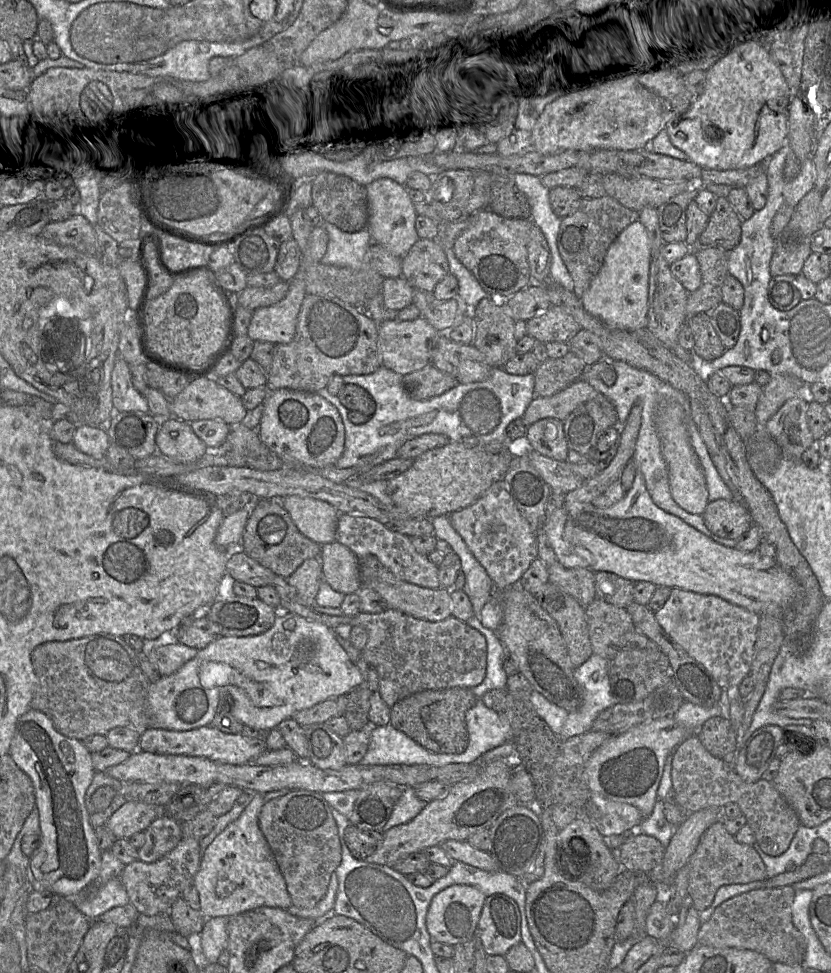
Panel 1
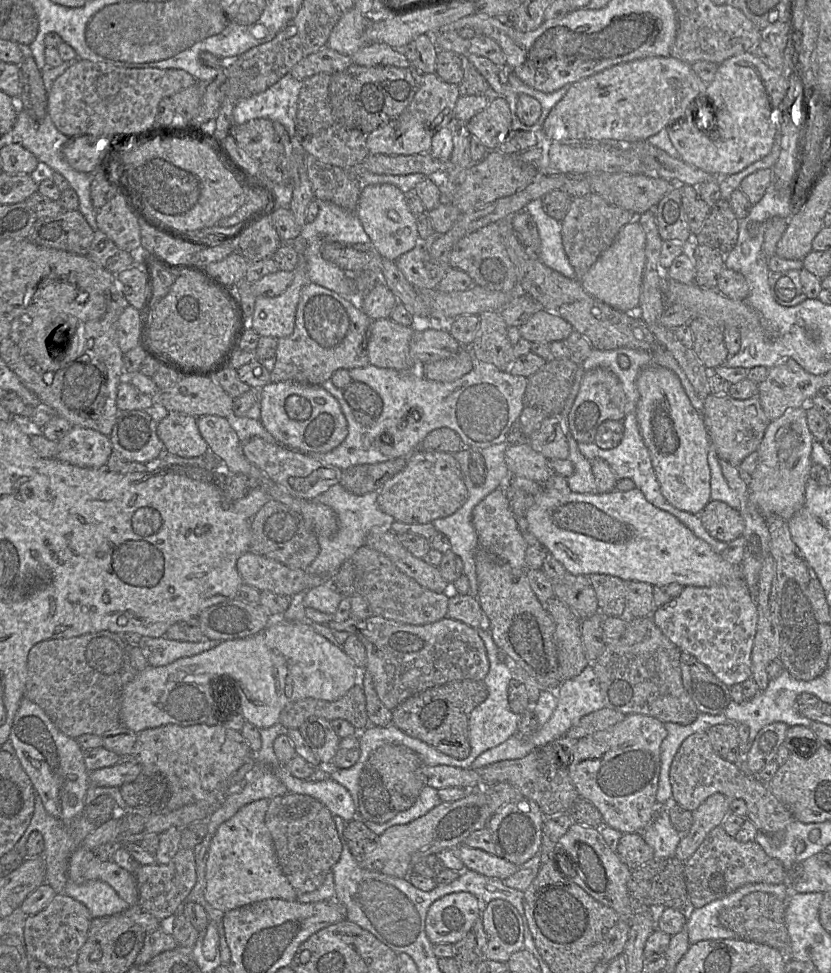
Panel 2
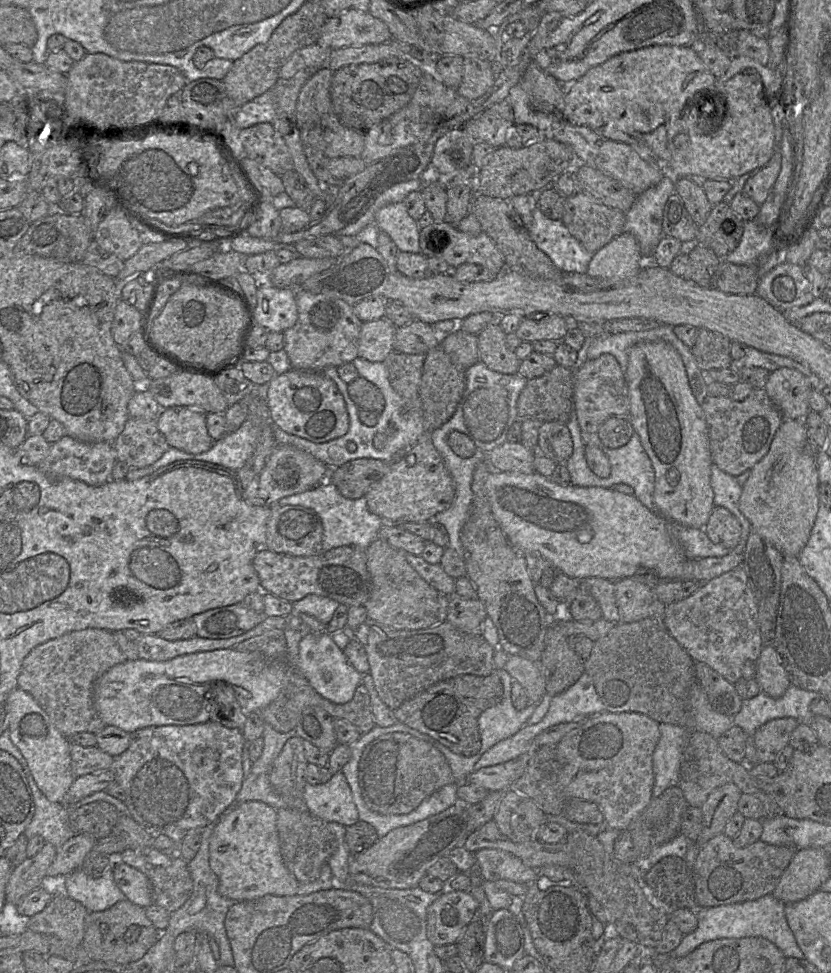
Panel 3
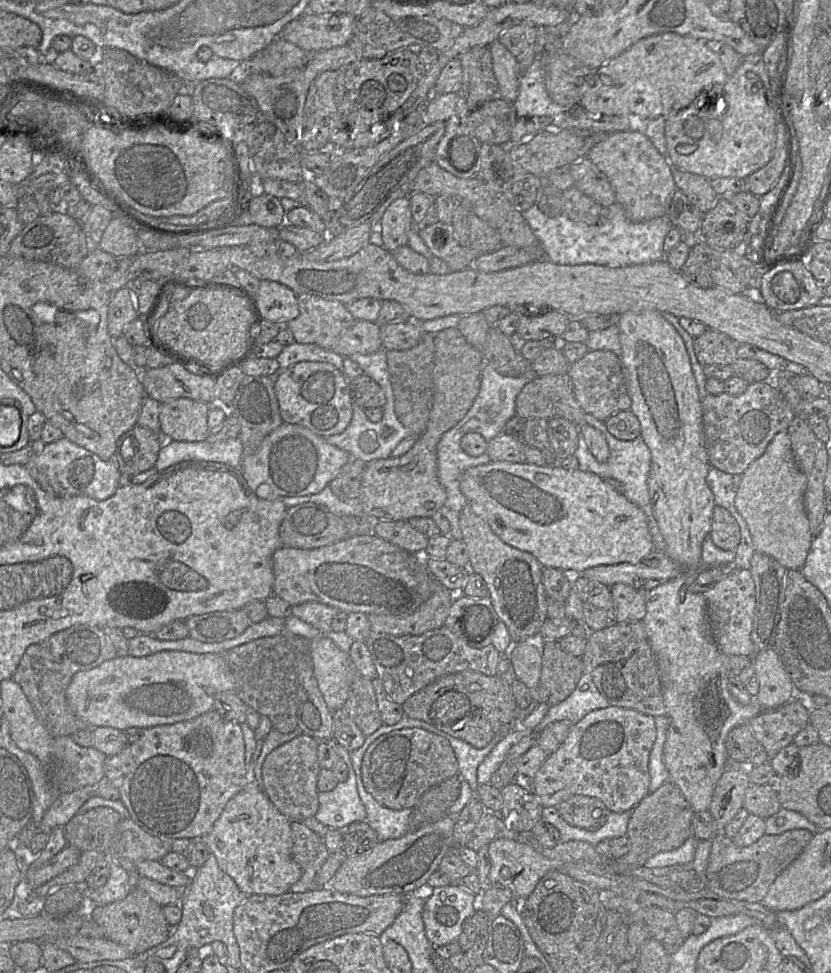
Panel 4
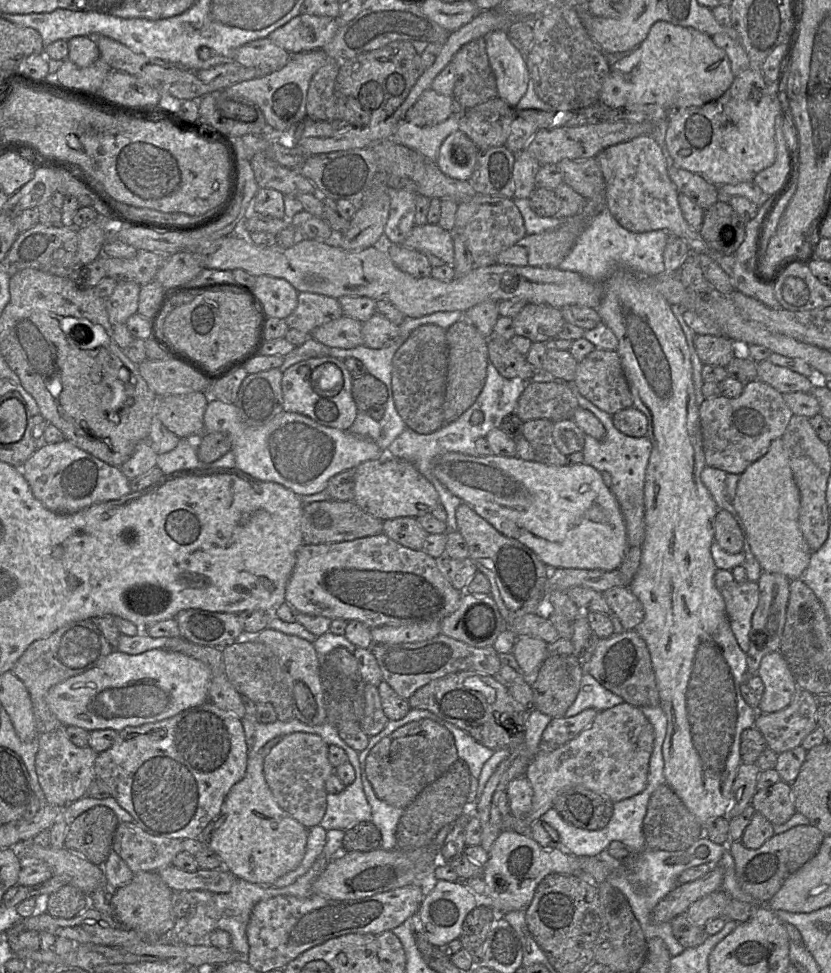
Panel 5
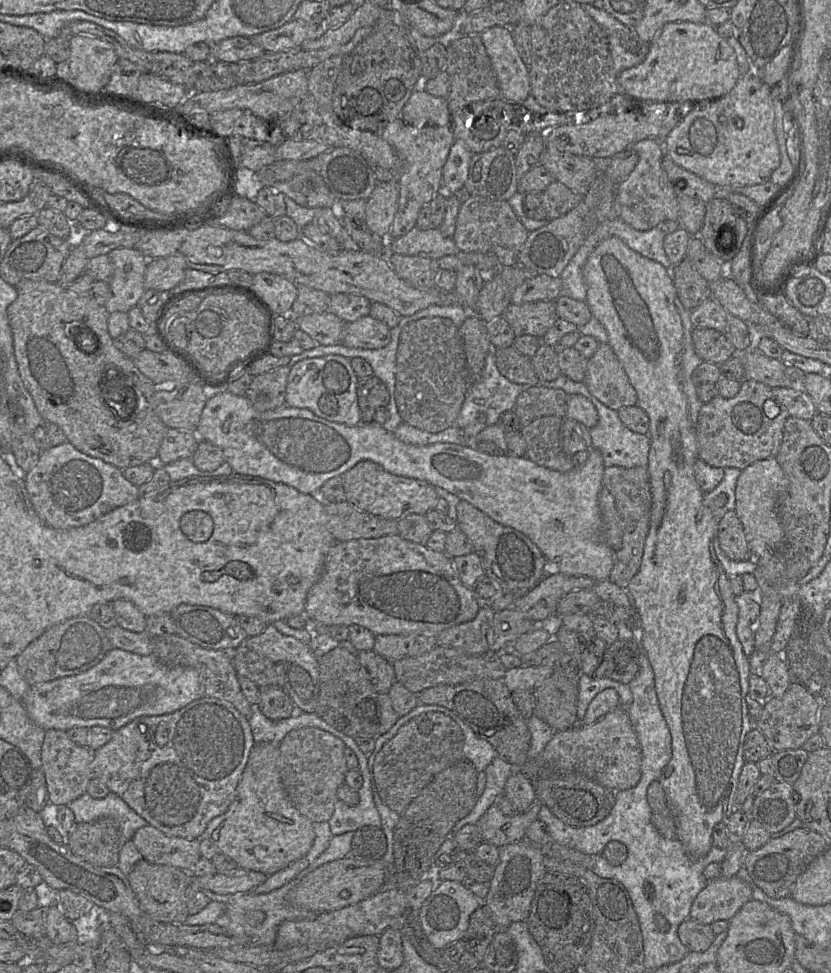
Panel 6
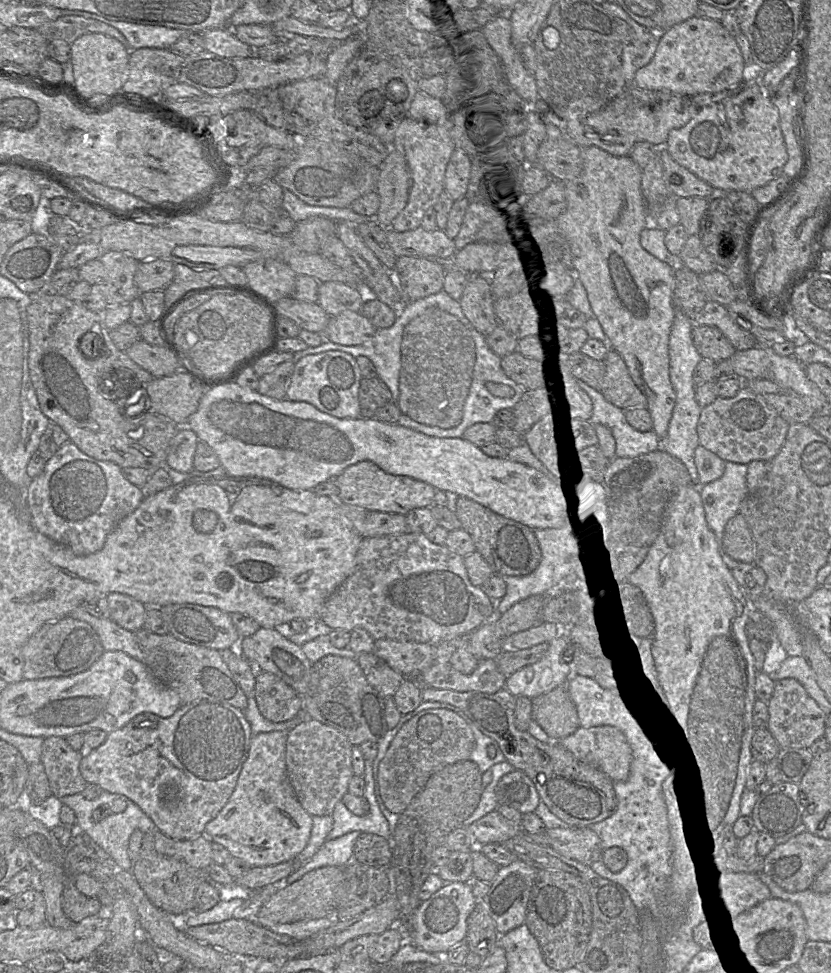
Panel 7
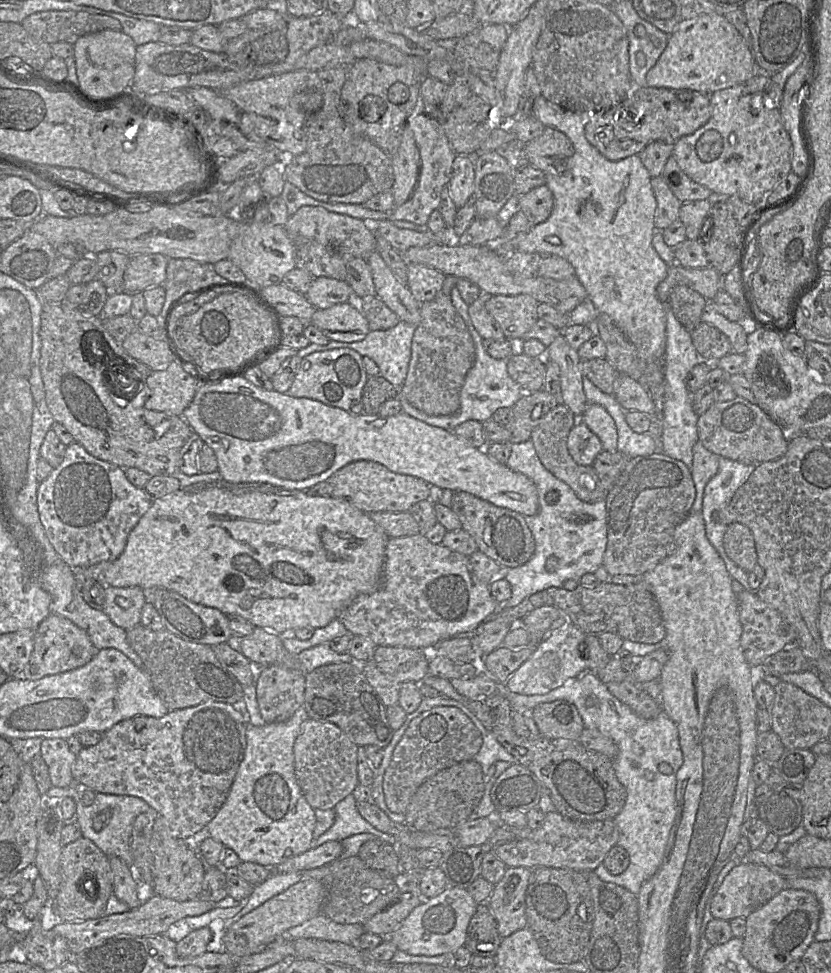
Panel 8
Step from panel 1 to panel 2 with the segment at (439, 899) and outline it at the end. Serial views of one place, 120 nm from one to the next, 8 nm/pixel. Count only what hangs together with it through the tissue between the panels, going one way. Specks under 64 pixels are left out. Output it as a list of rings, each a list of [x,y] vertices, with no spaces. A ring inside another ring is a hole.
[[[456,892],[434,901],[429,907],[425,928],[433,944],[455,944],[472,930],[481,916],[481,902],[471,893]]]

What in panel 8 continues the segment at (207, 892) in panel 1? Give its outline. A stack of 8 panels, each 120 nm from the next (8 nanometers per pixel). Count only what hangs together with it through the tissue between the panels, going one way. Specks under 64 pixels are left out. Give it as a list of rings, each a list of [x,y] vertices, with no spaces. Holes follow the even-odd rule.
[[[302,706],[284,722],[249,725],[247,729],[244,758],[223,806],[207,825],[208,835],[234,850],[242,862],[273,869],[311,848],[316,814],[297,782],[293,751],[294,742],[308,719]]]

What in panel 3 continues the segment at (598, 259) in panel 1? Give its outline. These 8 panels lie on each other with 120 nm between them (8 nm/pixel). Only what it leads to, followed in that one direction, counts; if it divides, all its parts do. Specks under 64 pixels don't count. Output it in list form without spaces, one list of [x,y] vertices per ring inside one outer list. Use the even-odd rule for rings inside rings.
[[[581,191],[566,198],[564,215],[561,220],[569,233],[576,238],[588,252],[596,253],[612,239],[623,233],[626,218],[624,212],[608,207]]]

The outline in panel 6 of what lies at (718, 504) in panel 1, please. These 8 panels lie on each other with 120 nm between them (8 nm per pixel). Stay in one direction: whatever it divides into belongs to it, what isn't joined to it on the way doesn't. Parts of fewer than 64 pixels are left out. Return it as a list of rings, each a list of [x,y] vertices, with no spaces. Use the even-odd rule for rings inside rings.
[[[734,510],[728,511],[717,523],[717,540],[724,554],[734,561],[751,559],[743,525]]]

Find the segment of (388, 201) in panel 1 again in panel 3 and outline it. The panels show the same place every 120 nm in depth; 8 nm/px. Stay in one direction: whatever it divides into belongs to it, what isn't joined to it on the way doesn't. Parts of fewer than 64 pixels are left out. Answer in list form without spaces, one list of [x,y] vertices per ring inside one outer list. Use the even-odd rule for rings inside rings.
[[[404,202],[388,204],[377,211],[374,224],[379,232],[386,233],[400,252],[420,253],[418,223],[413,219]]]

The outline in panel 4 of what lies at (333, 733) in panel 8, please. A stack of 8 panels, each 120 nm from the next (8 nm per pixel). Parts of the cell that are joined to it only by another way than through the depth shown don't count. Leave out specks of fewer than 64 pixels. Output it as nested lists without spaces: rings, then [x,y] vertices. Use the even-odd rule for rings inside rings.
[[[301,734],[271,751],[262,765],[262,789],[273,805],[290,821],[302,822],[313,817],[319,808],[317,780],[321,767],[319,766],[317,749],[319,741]]]

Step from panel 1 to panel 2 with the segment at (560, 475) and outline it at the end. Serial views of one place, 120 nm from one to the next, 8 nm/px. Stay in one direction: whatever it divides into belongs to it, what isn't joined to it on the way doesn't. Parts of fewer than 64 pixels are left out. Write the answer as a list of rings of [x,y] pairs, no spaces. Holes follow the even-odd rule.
[[[528,442],[509,445],[505,451],[505,462],[510,475],[524,477],[540,484],[544,484],[554,474],[549,460],[536,452]]]

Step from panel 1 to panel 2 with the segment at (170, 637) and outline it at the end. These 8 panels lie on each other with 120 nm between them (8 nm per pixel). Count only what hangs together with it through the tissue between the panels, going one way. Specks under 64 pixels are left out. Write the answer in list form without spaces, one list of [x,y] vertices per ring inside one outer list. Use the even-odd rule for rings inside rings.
[[[142,636],[138,644],[148,664],[154,667],[165,666],[174,661],[191,657],[218,646],[225,640],[204,638],[199,642],[170,640],[166,637]]]

